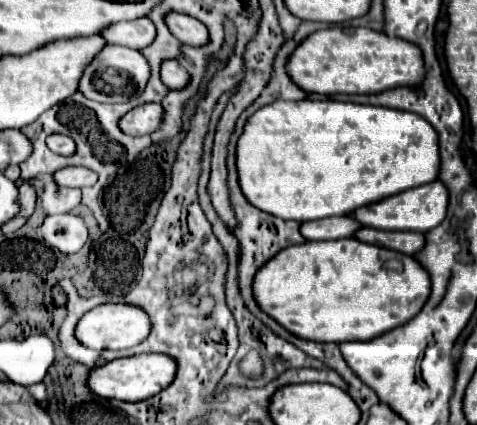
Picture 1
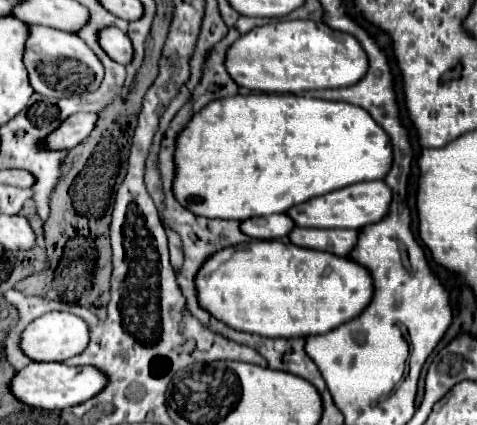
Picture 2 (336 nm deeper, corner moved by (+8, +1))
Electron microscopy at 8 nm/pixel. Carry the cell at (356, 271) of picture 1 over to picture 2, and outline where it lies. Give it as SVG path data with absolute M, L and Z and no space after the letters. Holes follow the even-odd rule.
M254 241L212 253L196 275L200 307L228 327L262 337L324 335L354 319L372 301L370 273L332 253L280 241Z

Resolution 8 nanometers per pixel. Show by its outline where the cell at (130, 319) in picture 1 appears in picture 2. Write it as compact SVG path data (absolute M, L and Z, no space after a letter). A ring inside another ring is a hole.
M52 311L46 313L42 317L38 317L36 321L32 321L20 335L20 349L26 357L30 357L32 361L40 361L40 363L48 363L48 361L66 361L78 353L82 353L88 345L88 325L72 315L72 313L60 313L60 311Z

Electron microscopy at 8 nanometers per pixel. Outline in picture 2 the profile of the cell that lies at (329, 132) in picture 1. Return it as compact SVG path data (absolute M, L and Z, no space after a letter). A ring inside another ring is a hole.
M268 93L234 95L234 97L210 101L204 109L200 109L198 113L192 115L192 119L186 123L186 127L180 131L180 135L176 139L174 165L176 165L176 181L172 181L172 193L180 205L188 207L188 211L192 211L200 217L244 221L250 217L286 213L292 205L304 203L310 197L318 197L318 195L330 193L334 189L342 189L346 185L352 185L352 183L384 179L384 175L388 173L388 169L392 165L392 147L390 147L390 139L384 133L384 129L380 129L380 125L376 125L376 121L372 121L372 117L368 117L368 113L364 109L358 109L356 105L346 105L340 101L322 101L322 99L304 97L304 95L268 95Z

